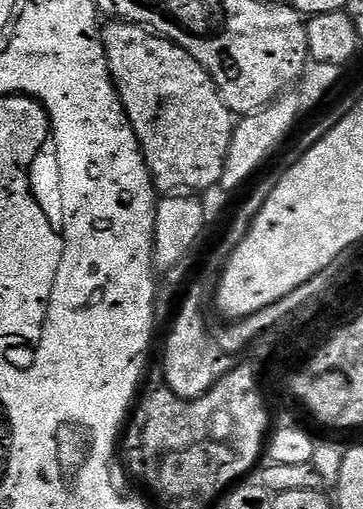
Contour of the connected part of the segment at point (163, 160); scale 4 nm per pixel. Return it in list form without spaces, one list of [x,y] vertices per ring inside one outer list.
[[[112,20],[102,30],[104,51],[112,83],[134,128],[144,163],[152,173],[152,185],[160,192],[200,192],[215,187],[220,181],[234,129],[234,115],[222,100],[214,80],[178,44],[135,22]]]

